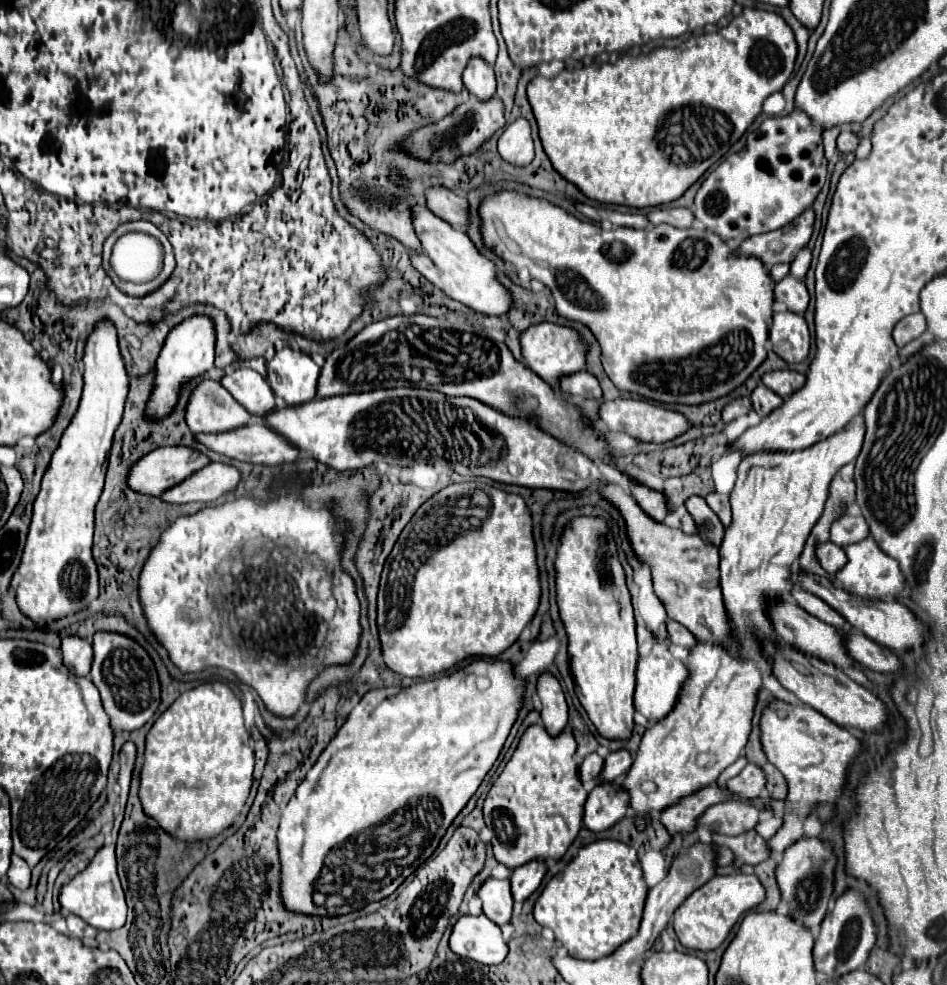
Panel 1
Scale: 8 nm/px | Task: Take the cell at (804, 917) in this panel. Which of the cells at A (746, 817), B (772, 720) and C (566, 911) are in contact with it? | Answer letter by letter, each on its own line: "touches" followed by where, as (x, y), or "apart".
A: apart
B: touches (792, 843)
C: apart

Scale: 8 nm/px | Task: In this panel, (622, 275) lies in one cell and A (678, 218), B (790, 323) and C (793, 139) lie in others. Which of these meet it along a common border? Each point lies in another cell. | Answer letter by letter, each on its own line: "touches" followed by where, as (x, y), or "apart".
A: touches (674, 225)
B: touches (768, 332)
C: touches (718, 234)

